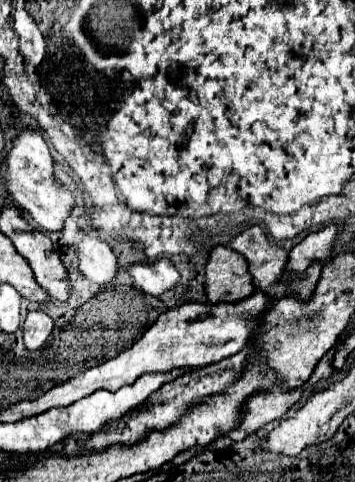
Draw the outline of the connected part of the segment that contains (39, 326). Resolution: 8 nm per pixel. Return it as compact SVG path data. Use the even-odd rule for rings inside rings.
M30 312L24 320L24 346L28 352L36 352L44 346L52 332L52 318L44 312Z

